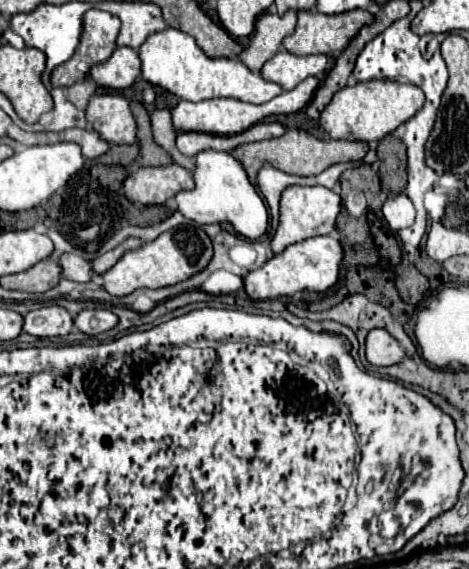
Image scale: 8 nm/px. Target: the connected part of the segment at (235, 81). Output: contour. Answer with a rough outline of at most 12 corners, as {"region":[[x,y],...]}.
{"region":[[170,26],[138,48],[142,78],[180,100],[262,104],[282,92],[208,58]]}

